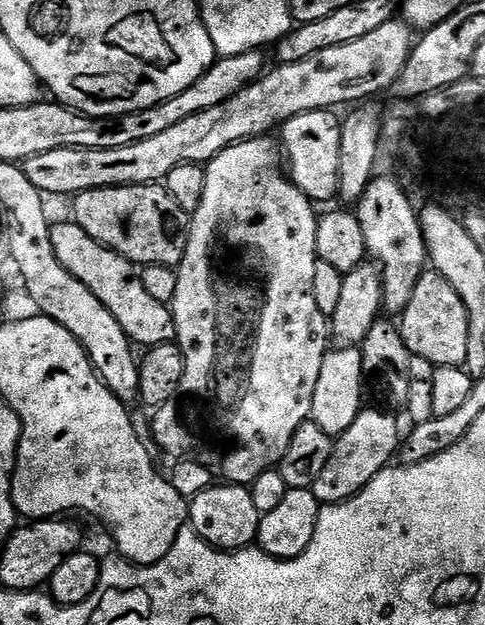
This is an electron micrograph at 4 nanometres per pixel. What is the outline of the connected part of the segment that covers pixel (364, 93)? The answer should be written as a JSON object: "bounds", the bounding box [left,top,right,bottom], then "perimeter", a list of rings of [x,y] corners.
{"bounds":[21,20,413,196],"perimeter":[[[402,20],[386,22],[377,28],[377,32],[361,36],[361,40],[313,52],[309,60],[297,60],[297,64],[276,65],[276,70],[268,69],[257,81],[237,92],[237,96],[213,108],[205,108],[205,112],[197,112],[197,116],[189,116],[189,120],[181,120],[181,124],[160,132],[158,136],[141,140],[141,144],[108,148],[105,152],[41,152],[41,156],[27,158],[21,163],[23,171],[25,176],[29,176],[29,184],[47,196],[74,196],[86,190],[110,186],[150,186],[162,183],[175,168],[182,165],[202,167],[234,142],[270,135],[274,126],[275,129],[282,127],[293,116],[314,110],[331,110],[346,102],[359,104],[371,100],[378,90],[390,91],[411,54],[413,37],[410,33],[412,31]]]}

